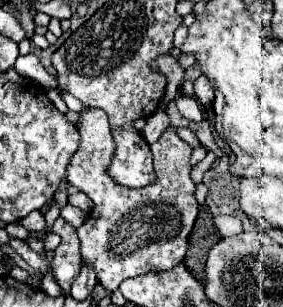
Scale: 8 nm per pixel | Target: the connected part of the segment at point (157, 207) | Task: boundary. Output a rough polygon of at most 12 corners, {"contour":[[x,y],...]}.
{"contour":[[102,110],[80,114],[68,182],[94,202],[78,228],[98,282],[180,264],[200,204],[192,148],[150,145],[154,184],[108,176]]}

